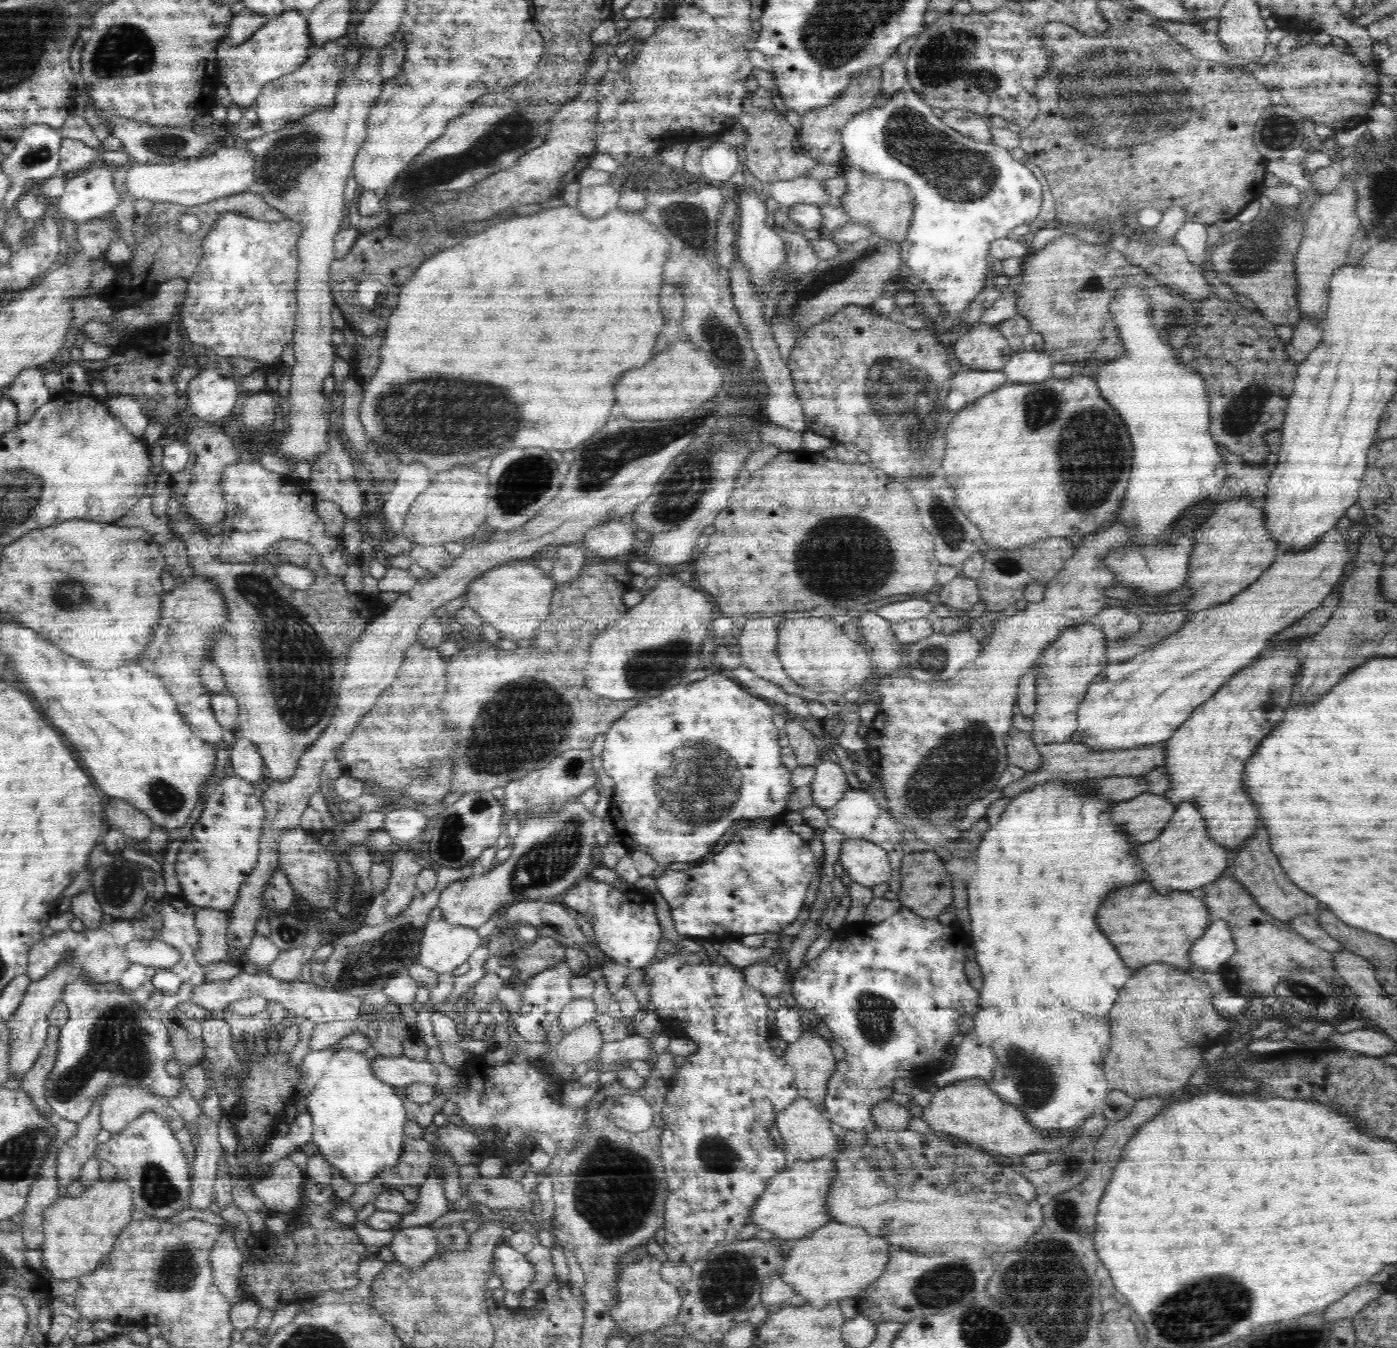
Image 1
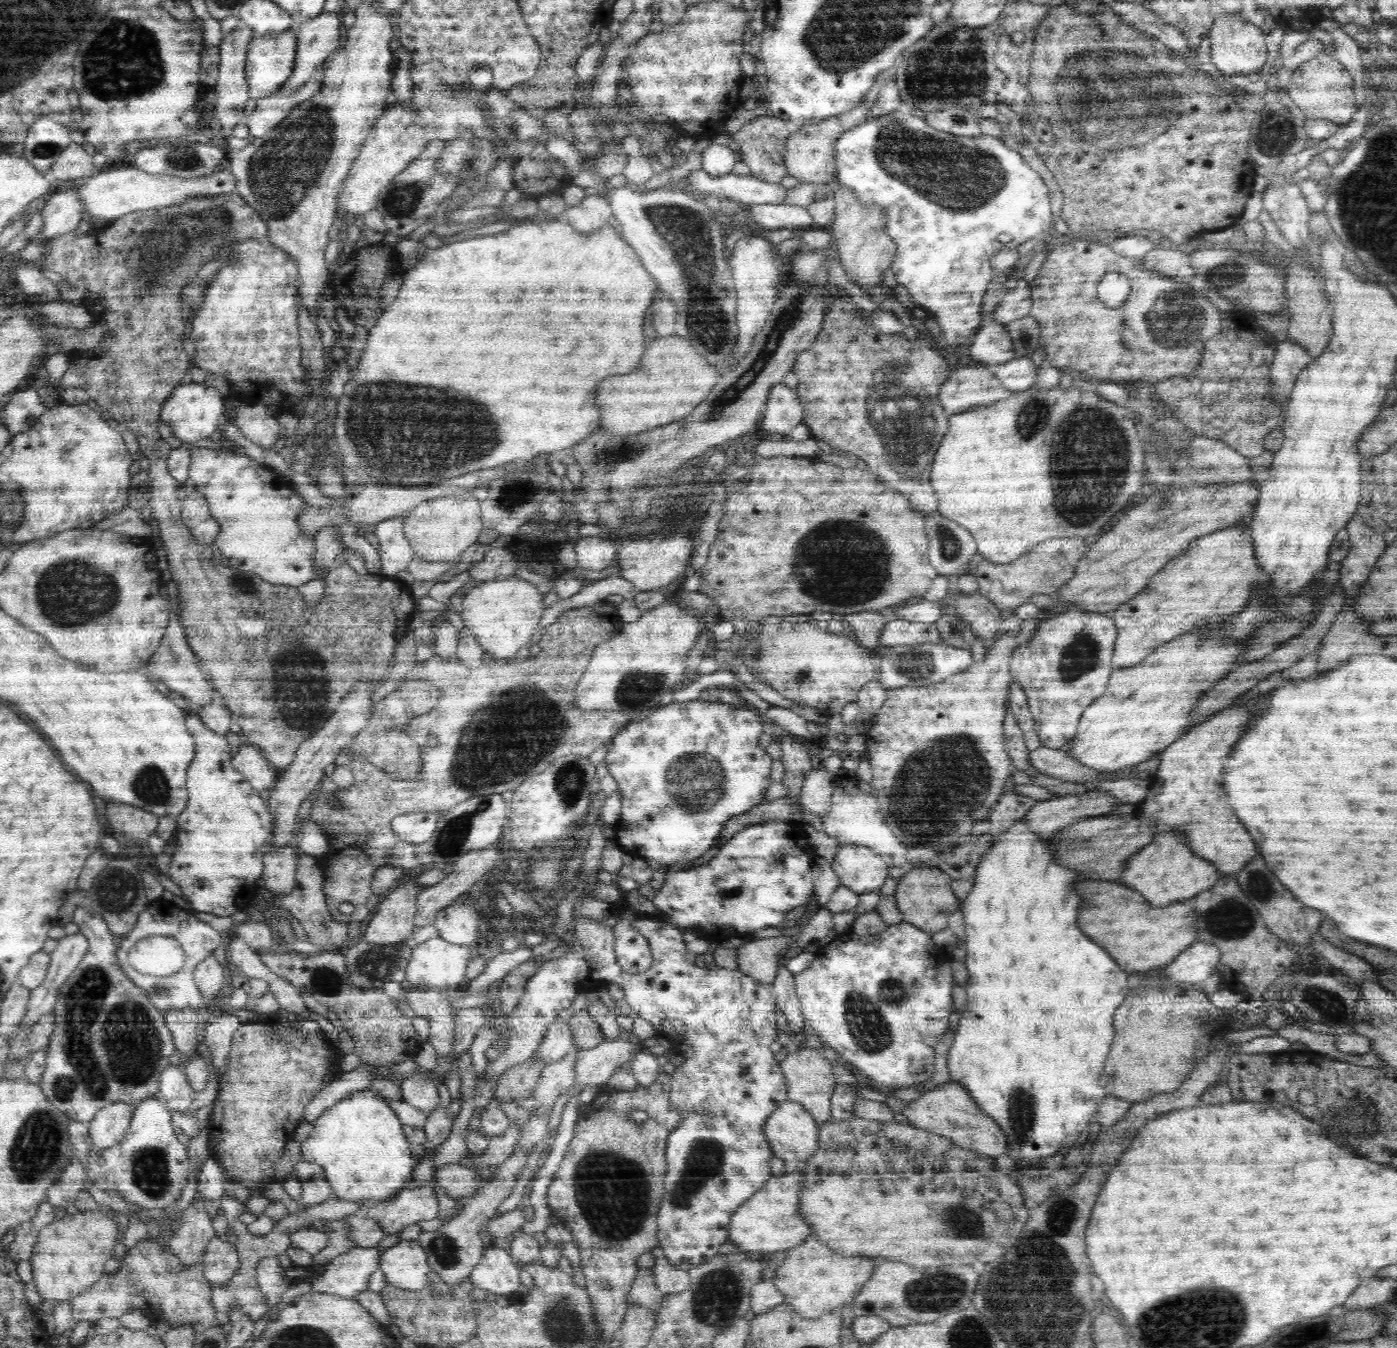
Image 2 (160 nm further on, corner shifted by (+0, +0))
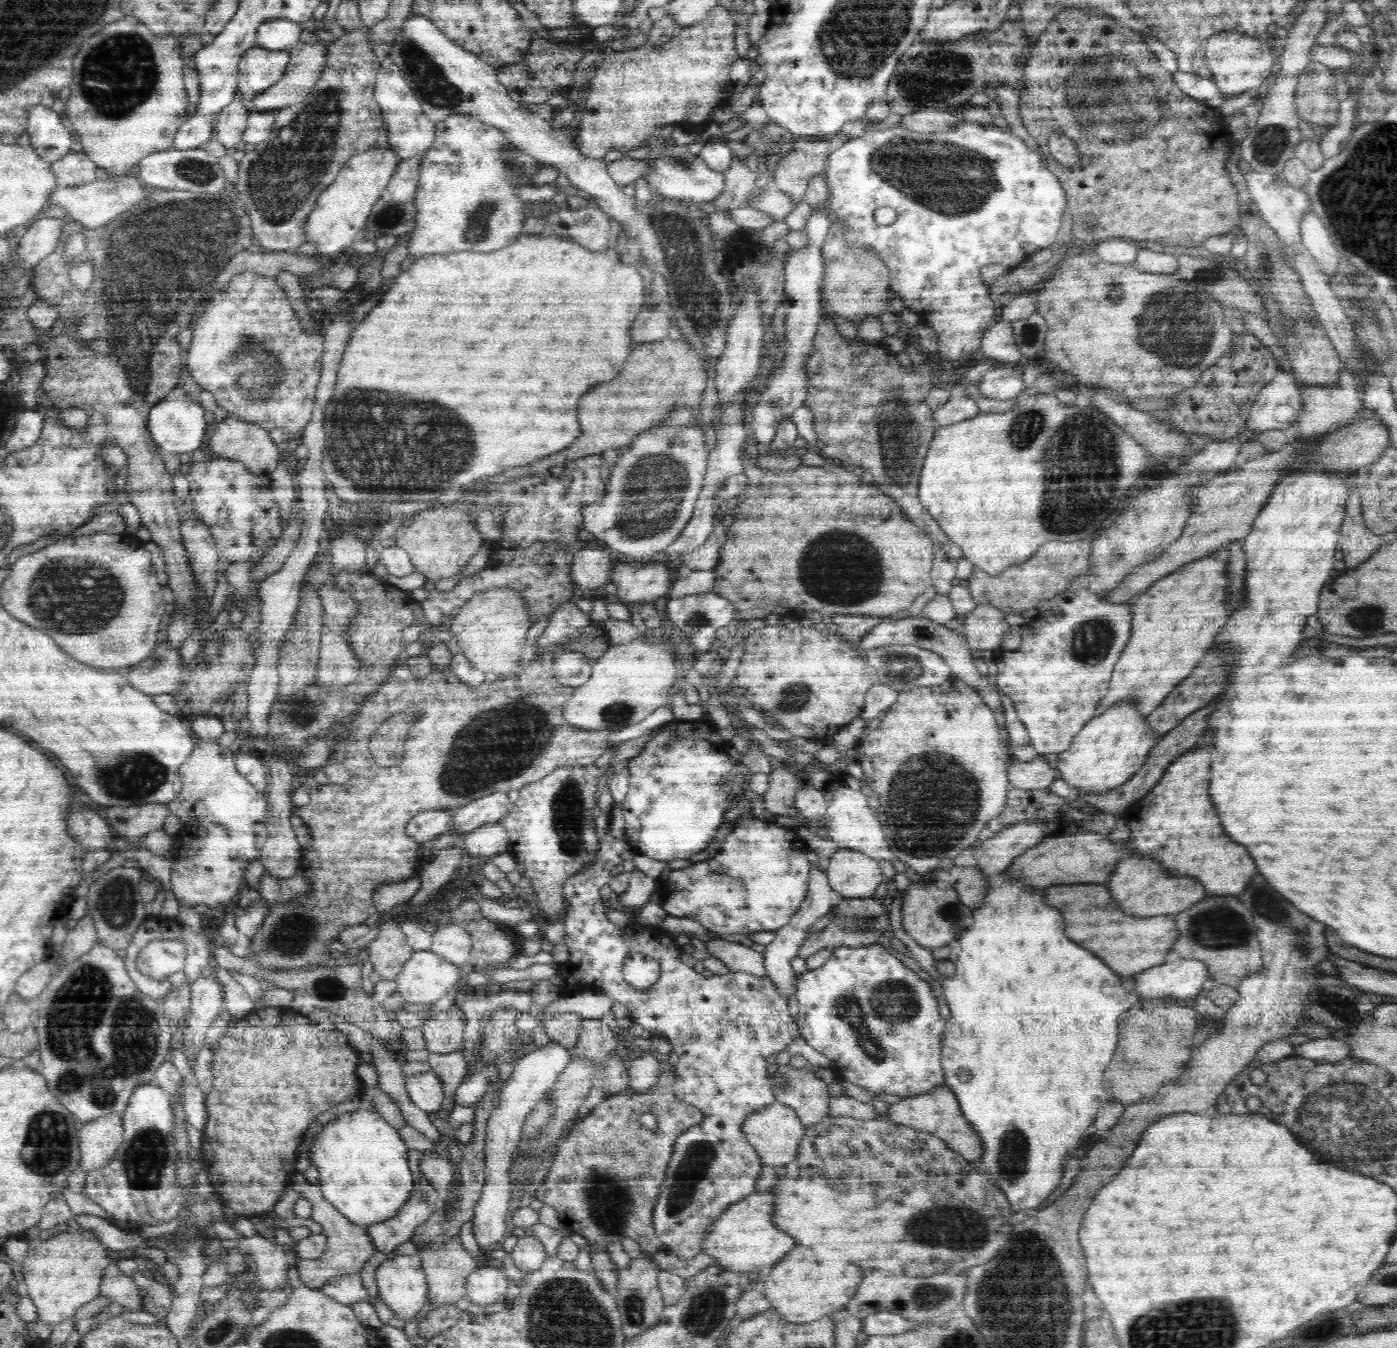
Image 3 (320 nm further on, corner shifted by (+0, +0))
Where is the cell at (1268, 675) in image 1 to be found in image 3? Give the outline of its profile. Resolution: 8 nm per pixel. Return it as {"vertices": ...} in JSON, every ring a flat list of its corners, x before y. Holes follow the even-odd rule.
{"vertices":[[1208,748,1186,752,1166,768,1160,782,1126,810,1125,822,1131,832,1130,855,1149,854,1163,865,1167,874,1199,880,1207,896,1239,896,1252,882,1256,866,1246,848,1234,844,1218,822,1208,798,1210,774]]}

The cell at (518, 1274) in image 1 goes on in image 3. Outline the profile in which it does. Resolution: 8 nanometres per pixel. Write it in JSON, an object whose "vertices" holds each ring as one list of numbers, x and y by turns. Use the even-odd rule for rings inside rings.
{"vertices":[[480,1267,473,1270,468,1276,466,1281,465,1295,468,1296,468,1300,472,1304,478,1304,484,1308,494,1304,494,1302,507,1301,504,1297,508,1291,508,1277,506,1276,504,1269,498,1267]]}

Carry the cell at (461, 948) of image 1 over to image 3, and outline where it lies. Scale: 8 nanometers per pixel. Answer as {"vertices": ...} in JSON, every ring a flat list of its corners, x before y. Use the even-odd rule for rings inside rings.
{"vertices":[[420,950,414,952,398,974,395,981,397,992,405,1002,430,1006,447,995,448,988,457,987,465,973,436,953]]}

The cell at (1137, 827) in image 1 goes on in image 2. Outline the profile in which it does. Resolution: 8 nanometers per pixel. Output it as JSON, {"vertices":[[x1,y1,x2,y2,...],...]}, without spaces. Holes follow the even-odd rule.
{"vertices":[[1135,813,1128,820,1099,815,1086,817,1058,832,1052,840,1056,862,1064,868,1072,868,1080,878,1098,878,1098,881,1115,881,1121,878,1122,871,1132,855,1143,846,1152,843,1156,836,1151,820,1143,820]]}

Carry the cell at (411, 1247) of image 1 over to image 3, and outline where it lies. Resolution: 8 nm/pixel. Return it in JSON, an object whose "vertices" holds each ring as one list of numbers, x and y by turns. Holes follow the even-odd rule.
{"vertices":[[396,1255,387,1259,378,1268,375,1274,378,1294,382,1302,394,1310,394,1314,403,1321,412,1321,426,1306,428,1283,427,1276,421,1265,421,1257,417,1255]]}

